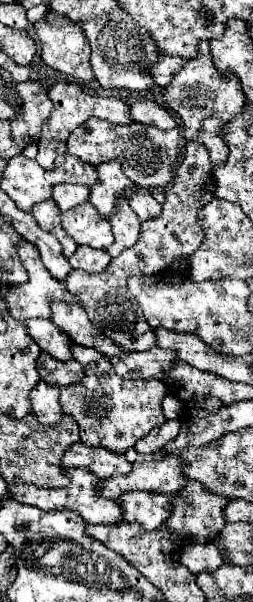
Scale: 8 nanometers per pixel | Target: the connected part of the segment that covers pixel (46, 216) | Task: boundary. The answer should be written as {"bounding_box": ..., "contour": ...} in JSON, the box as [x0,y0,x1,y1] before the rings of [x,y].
{"bounding_box":[31,200,77,258],"contour":[[[45,200],[45,202],[39,202],[37,206],[33,206],[31,214],[35,216],[37,224],[41,226],[41,230],[45,232],[51,232],[53,236],[57,236],[57,240],[61,242],[63,246],[63,254],[69,258],[75,250],[77,250],[77,244],[73,242],[73,238],[69,238],[61,226],[61,220],[59,220],[59,208],[53,200]]]}

